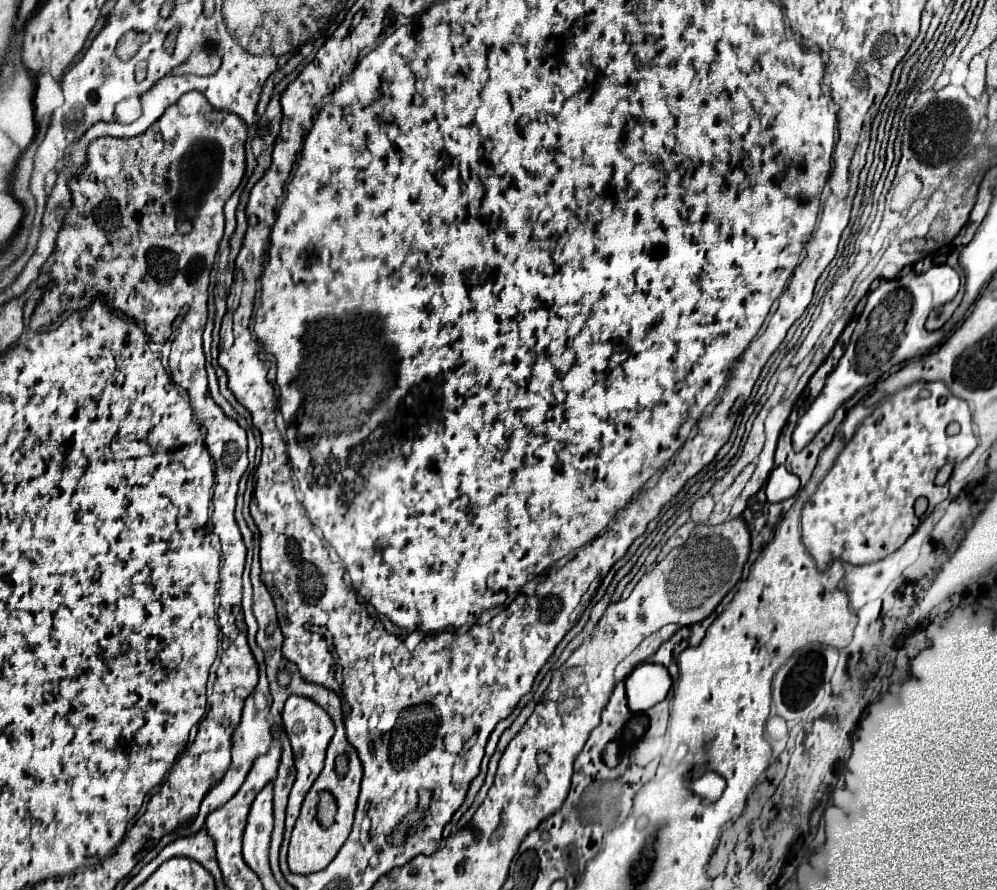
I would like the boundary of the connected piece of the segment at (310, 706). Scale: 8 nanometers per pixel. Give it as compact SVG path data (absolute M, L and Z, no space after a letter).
M288 697L282 721L292 743L294 765L300 757L310 757L310 771L322 771L324 753L334 735L334 725L328 713L306 697Z

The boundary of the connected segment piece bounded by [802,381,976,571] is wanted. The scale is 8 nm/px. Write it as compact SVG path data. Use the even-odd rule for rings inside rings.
M942 381L914 383L896 395L890 395L872 411L870 417L864 419L844 451L838 455L828 475L818 485L816 493L802 509L802 541L814 557L818 569L824 571L834 559L852 565L866 565L894 553L922 521L914 515L914 501L924 495L930 503L930 509L944 501L948 497L948 489L936 487L936 473L948 461L964 461L974 449L976 435L972 433L970 409L966 401L954 397ZM952 421L958 421L962 431L954 437L948 437L946 425Z

